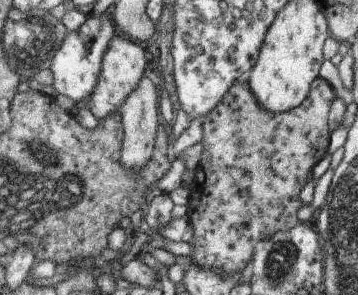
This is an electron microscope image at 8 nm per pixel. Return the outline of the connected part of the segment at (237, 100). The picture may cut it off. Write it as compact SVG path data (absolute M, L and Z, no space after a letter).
M317 76L313 80L307 98L293 110L271 114L261 108L247 82L235 82L221 102L205 114L201 120L203 126L203 152L199 166L193 174L193 190L189 190L187 216L193 228L193 254L191 264L201 266L203 270L215 270L217 274L235 274L243 272L245 264L253 258L253 252L259 248L267 234L287 232L297 226L297 210L305 204L299 202L299 192L307 184L315 164L327 156L331 130L327 128L329 106L335 100L333 88Z

